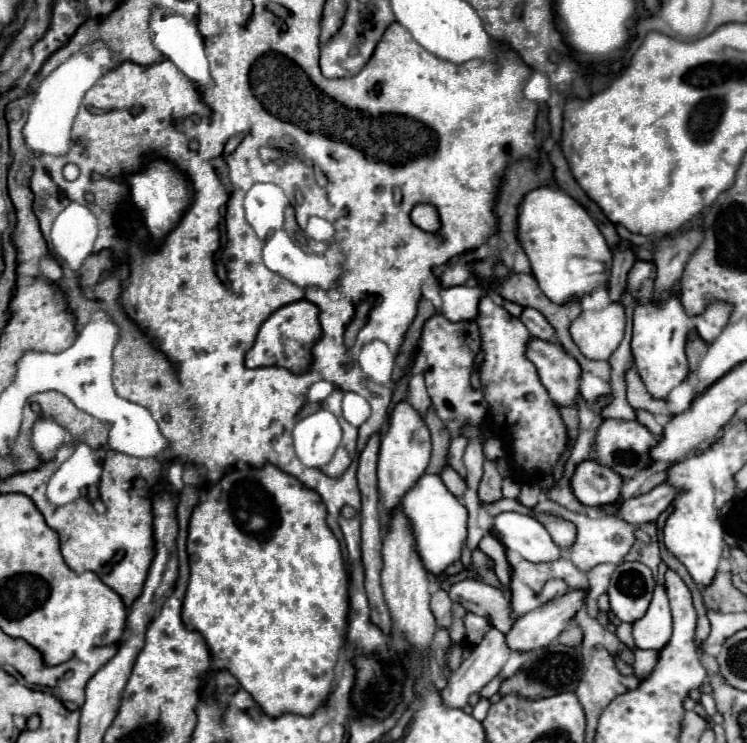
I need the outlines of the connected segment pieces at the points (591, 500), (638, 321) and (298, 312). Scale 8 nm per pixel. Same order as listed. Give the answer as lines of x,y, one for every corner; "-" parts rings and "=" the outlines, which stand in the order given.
586,460
576,468
572,488
584,506
606,506
618,502
622,482
624,478
612,468
606,468
596,460
=
638,260
634,264
634,268
628,274
628,290
634,294
634,298
638,300
638,306
634,310
634,336
632,336
632,352
634,352
634,364
636,370
640,374
640,378
644,380
648,392
654,398
666,398
668,392
678,386
680,382
684,382
686,374
688,374
688,360
686,360
686,340
688,334
694,330
698,330
698,334
706,340
712,342
718,338
718,334
724,330
724,326
728,324
728,316
730,316
730,306
728,304
712,304
712,308
708,308
704,314
700,316
688,316
680,304
678,298
664,298
660,306
656,306
652,300
652,288
654,288
654,276
656,276
656,268
652,262
644,262
=
292,302
288,306
282,306
276,310
260,328
254,346
246,354
246,366
248,368
260,368
260,366
282,366
296,374
304,372
310,364
310,348
320,338
322,328
318,324
318,308
308,302

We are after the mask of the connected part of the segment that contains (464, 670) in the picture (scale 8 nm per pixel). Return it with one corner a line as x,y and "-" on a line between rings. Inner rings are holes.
492,628
478,646
472,648
470,656
462,660
460,668
450,674
448,686
442,690
442,700
450,708
464,708
470,696
482,690
504,666
508,658
506,636

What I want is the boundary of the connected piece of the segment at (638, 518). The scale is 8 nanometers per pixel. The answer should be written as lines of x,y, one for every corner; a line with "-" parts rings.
664,482
644,496
636,496
632,500
622,502
618,516
622,516
626,522
632,524
656,522
656,518
672,504
674,496
678,496
678,488

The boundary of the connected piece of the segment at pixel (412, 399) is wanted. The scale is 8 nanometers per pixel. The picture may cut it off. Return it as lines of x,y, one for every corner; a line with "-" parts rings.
414,374
414,376
410,378
408,402
412,404
412,408
414,408
422,418
426,416
426,408
430,408
430,396
426,394
426,386
424,386
424,376
422,376
422,374

